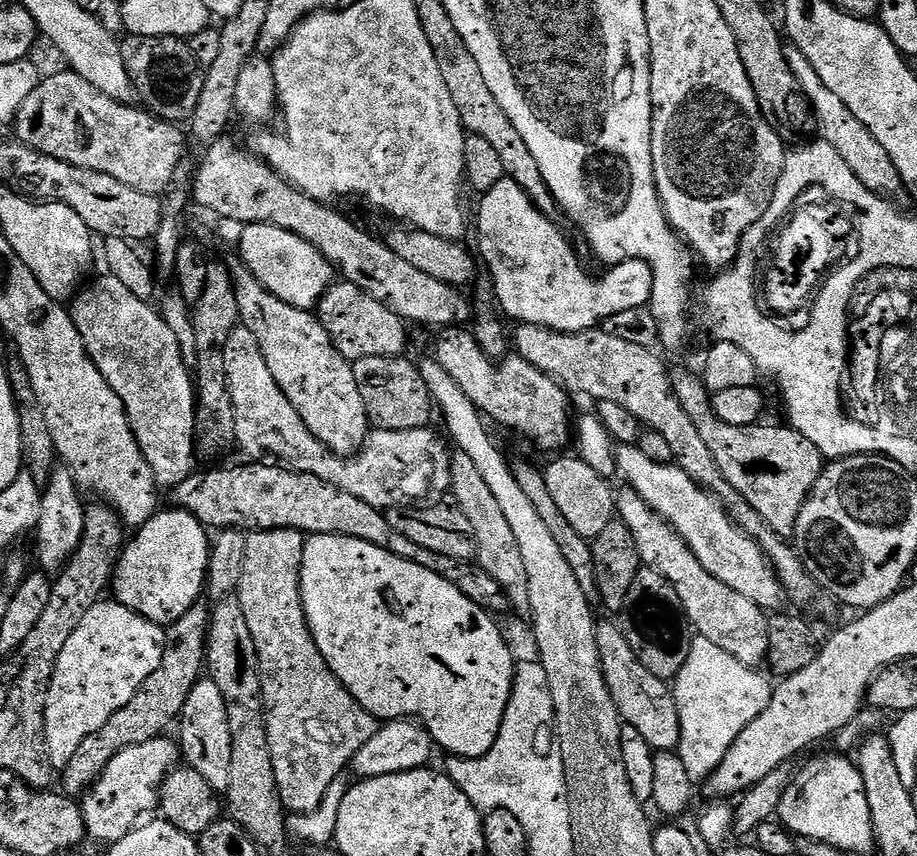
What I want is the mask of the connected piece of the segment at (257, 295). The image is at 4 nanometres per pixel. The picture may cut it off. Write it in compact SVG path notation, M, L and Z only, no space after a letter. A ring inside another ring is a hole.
M233 263L230 271L238 294L240 324L258 338L274 382L278 382L282 394L290 398L290 406L298 410L298 418L306 422L306 430L334 454L345 458L355 456L369 438L370 425L366 405L355 382L353 361L336 349L319 315L282 302L282 298L266 291L243 263Z

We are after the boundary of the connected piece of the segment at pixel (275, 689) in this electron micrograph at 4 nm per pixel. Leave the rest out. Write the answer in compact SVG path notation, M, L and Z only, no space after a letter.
M292 528L262 529L260 531L249 531L247 538L246 566L242 574L238 595L242 602L242 611L246 613L246 622L250 625L250 635L254 638L254 650L258 654L258 662L260 663L260 692L264 695L264 713L266 714L266 726L268 727L268 737L270 738L270 754L274 762L274 778L278 782L278 790L280 791L284 807L289 813L313 812L318 810L318 804L322 802L322 798L326 798L326 790L330 790L330 782L341 779L343 772L340 771L343 768L347 769L351 765L353 758L358 754L358 750L362 750L362 746L366 746L366 742L370 742L370 738L374 738L374 734L380 729L381 721L371 716L352 697L350 690L346 690L346 686L342 686L342 682L334 674L334 670L330 670L326 658L322 658L322 654L310 634L310 626L306 622L304 603L300 593L300 571L302 570L305 533Z

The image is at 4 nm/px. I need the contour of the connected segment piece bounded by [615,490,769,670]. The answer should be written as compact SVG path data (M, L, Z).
M631 490L620 492L615 497L615 507L619 519L624 521L630 534L634 534L641 565L658 570L658 574L678 590L683 615L688 615L689 622L696 627L695 635L714 642L714 646L726 650L726 654L738 658L738 662L748 668L759 669L768 658L769 617L765 609L738 594L738 590L726 586L726 582L714 578L714 574L698 562L686 541L638 493Z

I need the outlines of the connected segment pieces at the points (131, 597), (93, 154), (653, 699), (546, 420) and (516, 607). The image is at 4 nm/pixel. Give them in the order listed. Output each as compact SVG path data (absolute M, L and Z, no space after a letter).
M168 506L165 512L158 510L142 527L135 529L133 536L136 537L127 541L116 561L110 585L111 591L116 591L114 600L161 626L182 618L205 591L210 551L210 536L207 535L198 518L183 508Z
M63 71L53 76L45 75L34 94L22 102L22 110L18 110L14 121L16 137L35 152L58 158L70 166L98 170L98 174L110 174L110 178L118 178L118 182L126 182L126 186L134 186L134 190L142 190L151 196L167 192L176 175L176 167L186 160L184 136L176 129L179 127L141 107L131 108L131 103L110 98L102 94L102 90L94 90L94 86L90 86L90 82L76 72Z
M612 622L597 623L596 641L598 642L599 662L607 689L618 707L620 719L624 724L632 725L642 738L649 742L653 751L673 751L680 745L681 719L675 693L669 683L650 673L633 652L625 638L625 631Z
M448 326L441 332L444 333L436 340L440 363L489 421L497 420L521 432L542 451L552 452L548 454L559 453L573 443L574 416L572 420L570 396L554 377L547 376L518 354L509 354L499 362L491 360L467 327Z
M457 451L452 458L450 496L455 507L460 508L462 514L466 514L466 518L470 518L470 526L476 543L475 562L498 582L498 586L508 599L511 611L527 617L532 610L530 578L526 576L522 550L518 550L518 538L514 538L514 533L510 530L505 515L502 514L502 506L498 506L498 501L494 499L490 486L486 486L486 481L482 478L482 473L478 471L478 466L474 466L474 462L470 458L466 458L466 454L461 451Z

